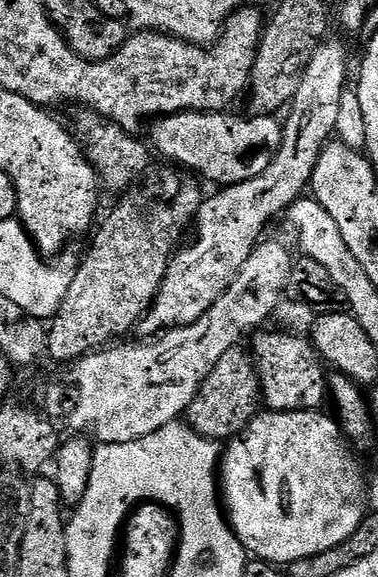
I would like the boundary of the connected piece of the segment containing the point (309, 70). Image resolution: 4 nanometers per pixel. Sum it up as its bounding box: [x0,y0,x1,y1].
[137,38,346,338]

